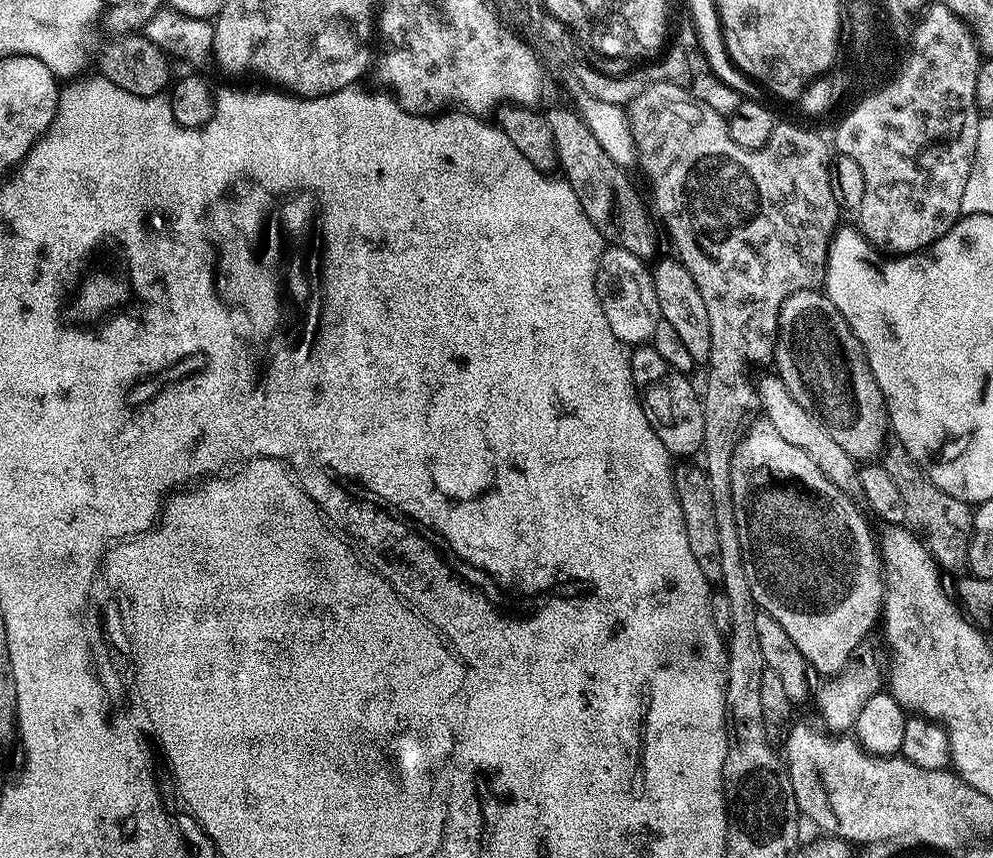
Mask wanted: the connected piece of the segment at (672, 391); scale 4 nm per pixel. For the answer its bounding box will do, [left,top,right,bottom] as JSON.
[630,346,706,458]

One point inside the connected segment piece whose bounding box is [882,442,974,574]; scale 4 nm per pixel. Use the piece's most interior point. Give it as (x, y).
(944, 523)

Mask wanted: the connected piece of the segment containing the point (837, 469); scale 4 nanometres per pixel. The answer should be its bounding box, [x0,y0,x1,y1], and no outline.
[754,375,860,494]

